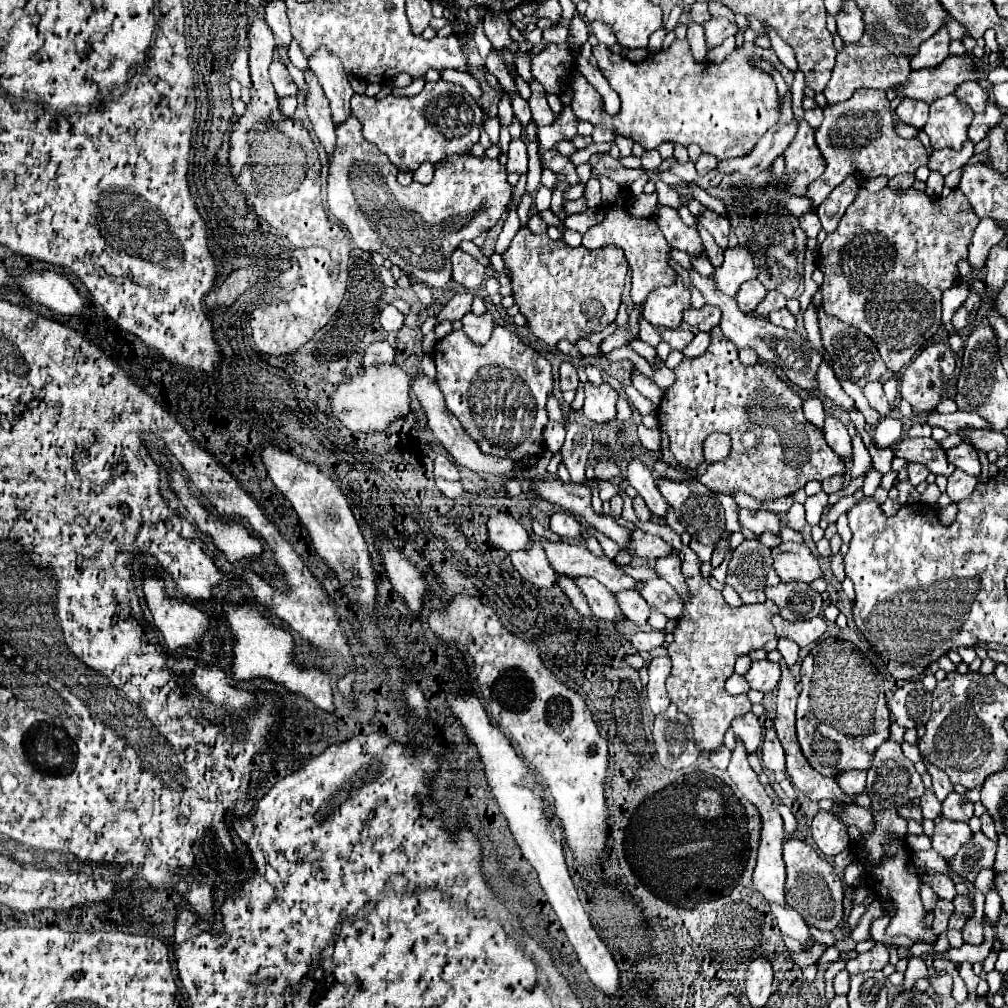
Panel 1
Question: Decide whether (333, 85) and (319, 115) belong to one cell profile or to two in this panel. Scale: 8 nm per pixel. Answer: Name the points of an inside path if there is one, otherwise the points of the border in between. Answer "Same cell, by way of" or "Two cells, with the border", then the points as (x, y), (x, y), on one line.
Two cells, with the border (309, 67), (315, 72), (315, 77), (317, 77), (320, 86), (323, 88), (323, 93), (326, 95), (327, 101), (329, 102), (332, 118), (335, 124)

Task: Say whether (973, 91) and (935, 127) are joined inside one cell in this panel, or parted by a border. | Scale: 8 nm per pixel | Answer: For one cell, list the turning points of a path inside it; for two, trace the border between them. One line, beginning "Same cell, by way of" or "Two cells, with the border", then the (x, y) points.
Two cells, with the border (954, 95), (957, 96), (962, 102), (965, 102), (967, 105), (970, 105), (970, 108), (975, 113)

